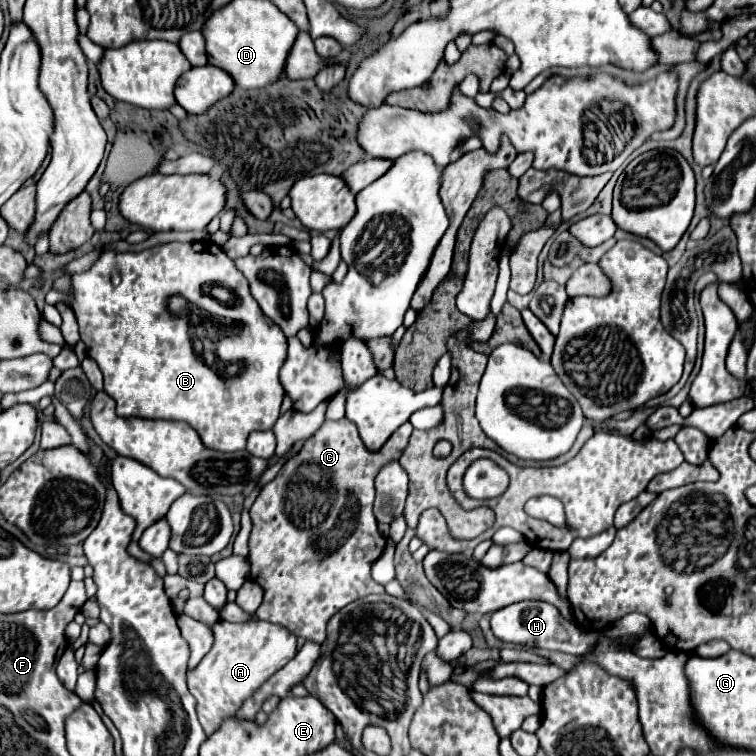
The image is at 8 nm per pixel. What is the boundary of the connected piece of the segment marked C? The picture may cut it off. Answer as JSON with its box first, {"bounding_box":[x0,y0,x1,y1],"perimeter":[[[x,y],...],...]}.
{"bounding_box":[249,417,413,643],"perimeter":[[[345,417],[339,421],[325,421],[321,429],[305,441],[303,449],[281,467],[277,477],[261,489],[249,511],[253,519],[253,531],[249,537],[251,579],[265,591],[263,603],[255,611],[259,619],[279,623],[297,637],[323,643],[325,625],[335,611],[365,595],[385,593],[383,585],[375,583],[371,577],[371,565],[385,549],[385,537],[377,531],[373,515],[373,479],[387,461],[399,459],[411,431],[413,425],[409,421],[403,423],[377,453],[369,453],[355,423]]]}

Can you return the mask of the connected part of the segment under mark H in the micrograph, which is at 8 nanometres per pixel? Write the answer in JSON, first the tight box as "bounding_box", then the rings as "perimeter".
{"bounding_box":[491,601,595,657],"perimeter":[[[521,601],[515,605],[507,605],[507,609],[497,609],[495,613],[491,613],[491,629],[495,637],[507,643],[563,651],[563,653],[571,653],[577,657],[585,655],[595,645],[593,631],[583,631],[577,623],[565,621],[553,605],[543,603],[543,601]]]}

